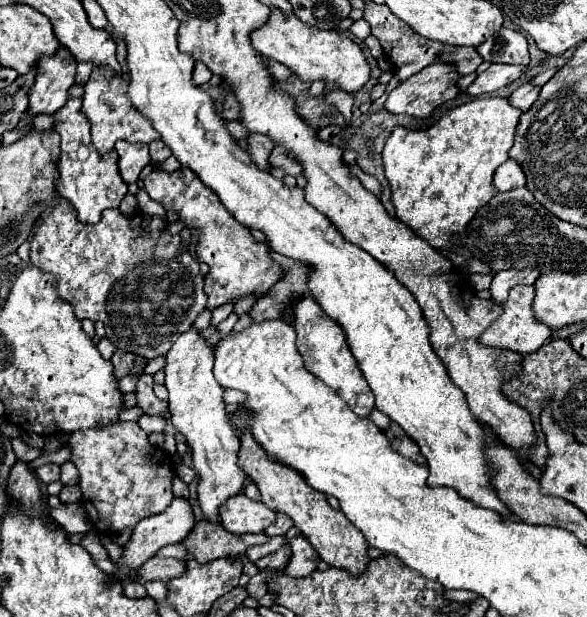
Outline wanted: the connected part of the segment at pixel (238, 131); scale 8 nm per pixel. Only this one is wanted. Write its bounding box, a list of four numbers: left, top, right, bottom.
[224,121,250,140]

